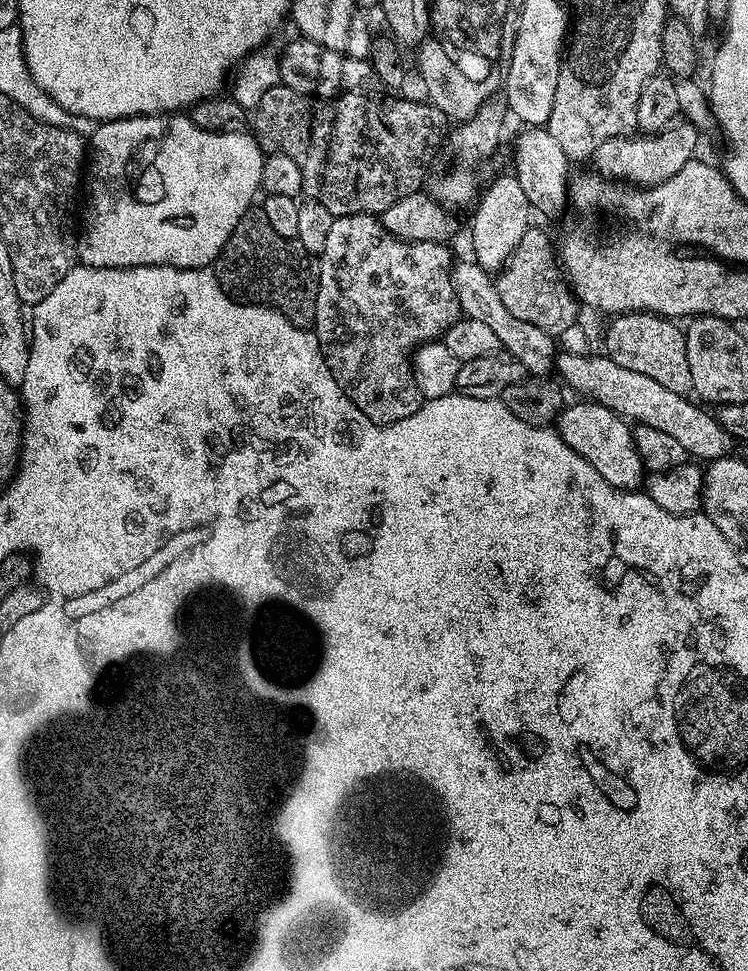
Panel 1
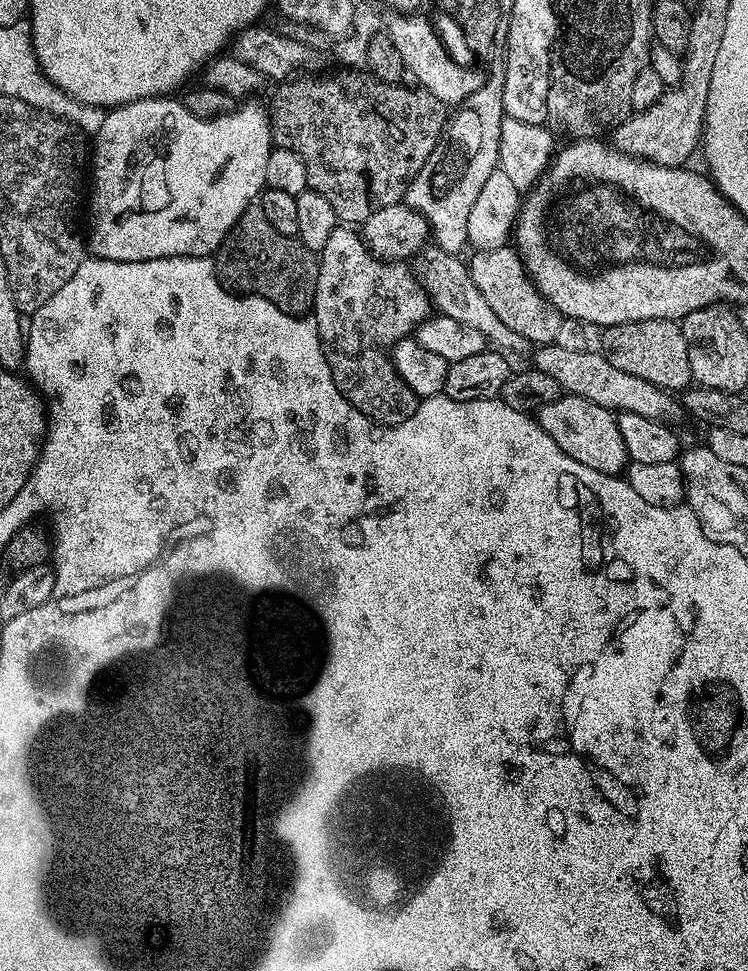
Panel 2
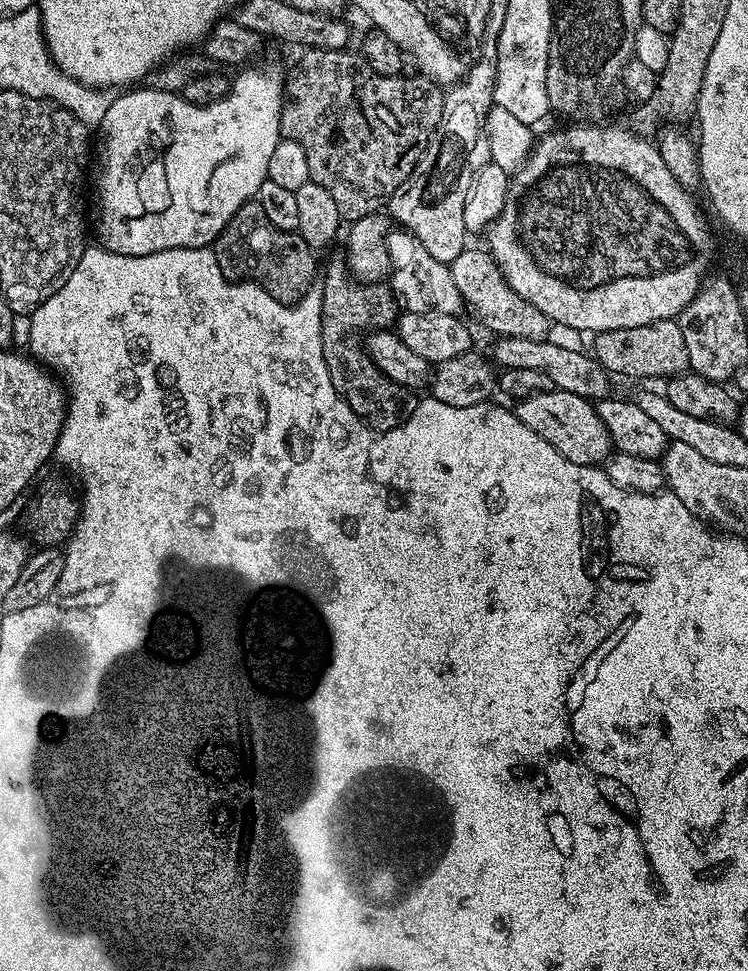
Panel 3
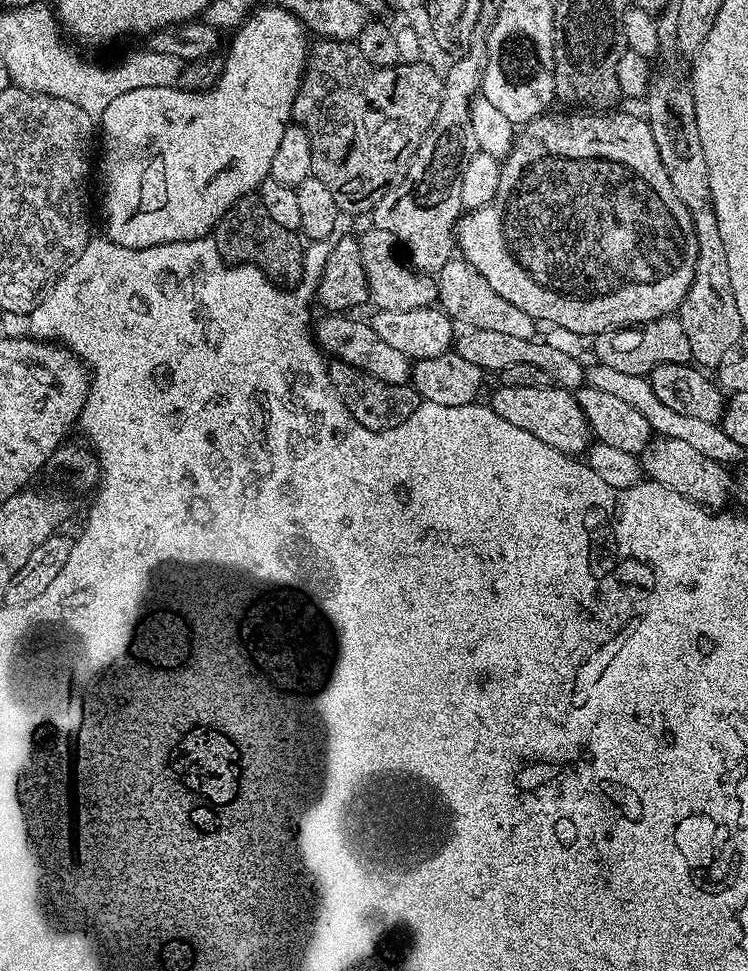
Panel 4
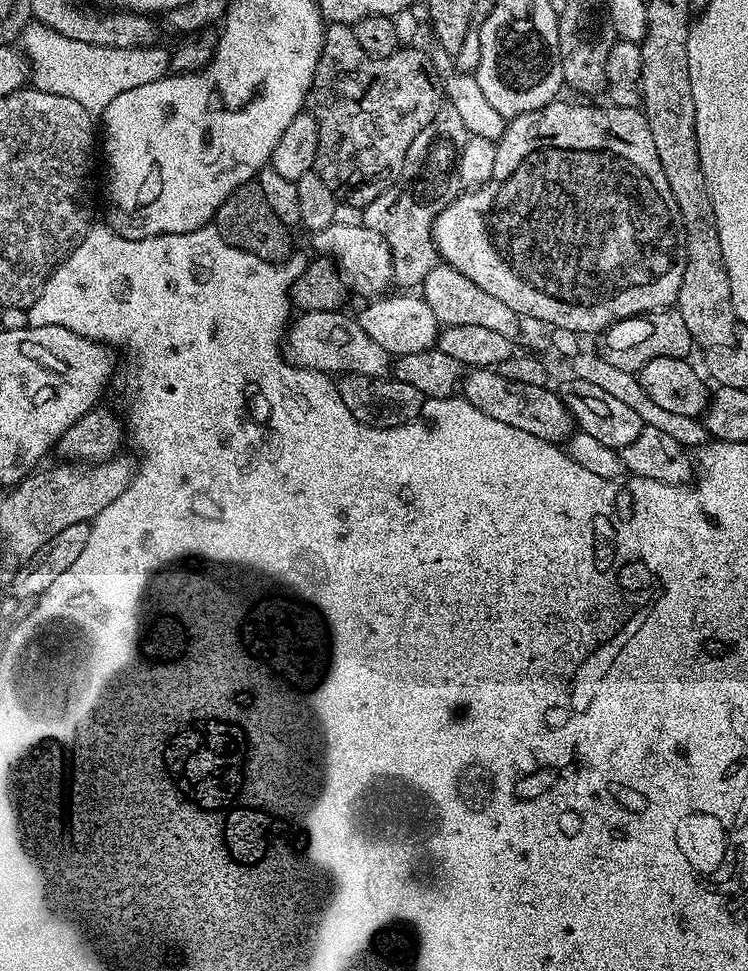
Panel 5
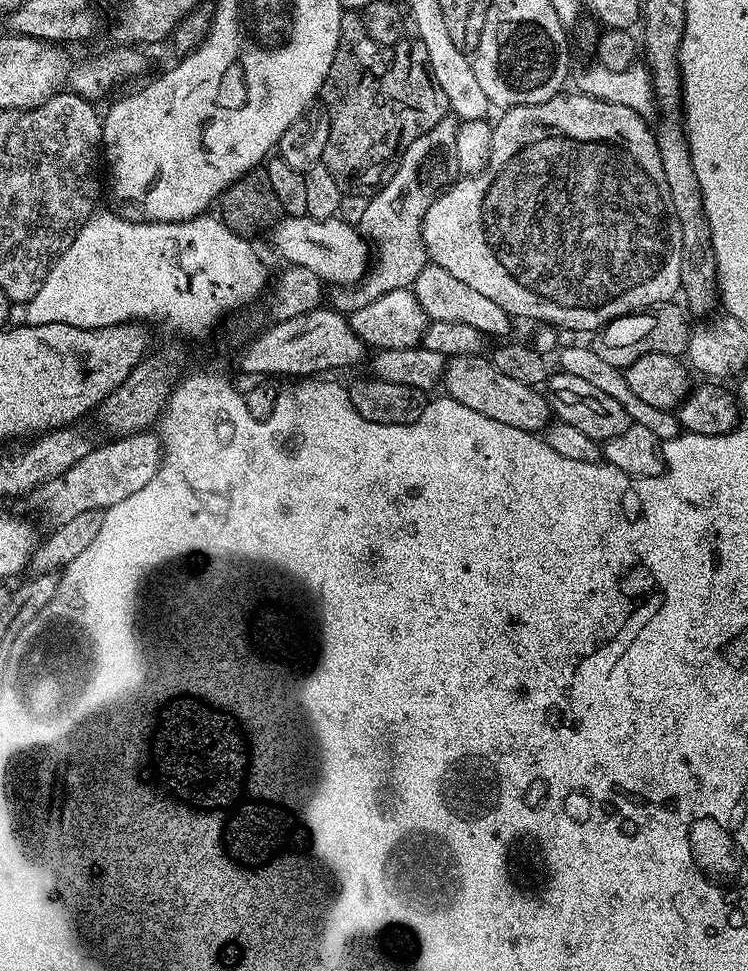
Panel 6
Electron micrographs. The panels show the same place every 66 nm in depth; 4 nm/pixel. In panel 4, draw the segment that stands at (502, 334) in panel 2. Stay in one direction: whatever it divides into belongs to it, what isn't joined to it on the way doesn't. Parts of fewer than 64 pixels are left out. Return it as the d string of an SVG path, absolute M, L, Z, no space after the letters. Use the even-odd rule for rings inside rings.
M368 226L364 233L359 233L358 239L360 261L364 265L365 276L368 279L368 299L372 304L376 303L377 309L414 310L437 303L437 281L431 275L421 274L406 266L398 241L392 233L375 226ZM400 256L402 261L400 261Z

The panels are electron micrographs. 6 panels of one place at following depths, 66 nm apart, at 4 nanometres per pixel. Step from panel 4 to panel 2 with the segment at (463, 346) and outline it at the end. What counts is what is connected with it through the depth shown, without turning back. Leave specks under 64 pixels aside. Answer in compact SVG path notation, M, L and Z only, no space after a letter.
M561 342L539 345L531 353L531 363L542 374L550 374L554 382L569 396L590 398L590 402L598 402L598 406L609 408L614 413L629 412L642 414L646 418L654 418L665 422L676 422L682 416L682 404L667 388L654 386L654 382L646 382L646 378L634 378L634 374L626 374L626 370L618 370L618 366L610 366L610 362L599 350L587 352L584 348L567 348Z

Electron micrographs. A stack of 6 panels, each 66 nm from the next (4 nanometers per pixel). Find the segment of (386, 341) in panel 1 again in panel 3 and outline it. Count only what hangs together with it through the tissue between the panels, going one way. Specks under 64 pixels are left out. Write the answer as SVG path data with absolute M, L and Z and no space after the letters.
M340 258L329 266L328 273L324 277L322 276L322 283L324 301L322 302L322 310L318 315L318 327L322 330L322 354L326 358L326 370L330 370L330 382L334 382L334 390L338 390L338 394L347 402L350 410L354 410L354 414L359 416L369 428L377 433L389 432L391 428L406 423L410 414L414 414L418 403L417 393L413 389L398 386L398 382L386 378L386 374L382 374L382 370L378 370L374 366L374 362L362 347L361 337L359 340L356 335L360 331L363 333L365 330L384 330L395 325L398 320L397 297L391 287L385 286L383 283L361 284L353 282L346 271L345 261Z

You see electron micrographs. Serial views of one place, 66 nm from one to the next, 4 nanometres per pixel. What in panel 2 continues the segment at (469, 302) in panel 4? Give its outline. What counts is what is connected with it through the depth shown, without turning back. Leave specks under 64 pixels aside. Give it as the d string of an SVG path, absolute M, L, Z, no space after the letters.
M513 247L492 248L489 252L477 251L468 264L468 275L474 278L474 286L482 290L482 298L490 302L490 310L516 334L522 334L533 345L551 344L560 332L562 317L557 308L544 297L532 283L524 262Z

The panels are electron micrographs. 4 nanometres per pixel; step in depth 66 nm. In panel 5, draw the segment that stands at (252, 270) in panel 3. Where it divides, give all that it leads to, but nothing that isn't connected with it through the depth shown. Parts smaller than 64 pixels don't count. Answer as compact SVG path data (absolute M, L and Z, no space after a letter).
M259 182L243 184L222 202L214 217L214 226L222 234L222 238L230 246L241 248L249 256L257 256L267 260L270 264L285 263L285 259L292 252L292 236L289 225L280 221L278 214L270 210L266 202L266 194L262 194Z

